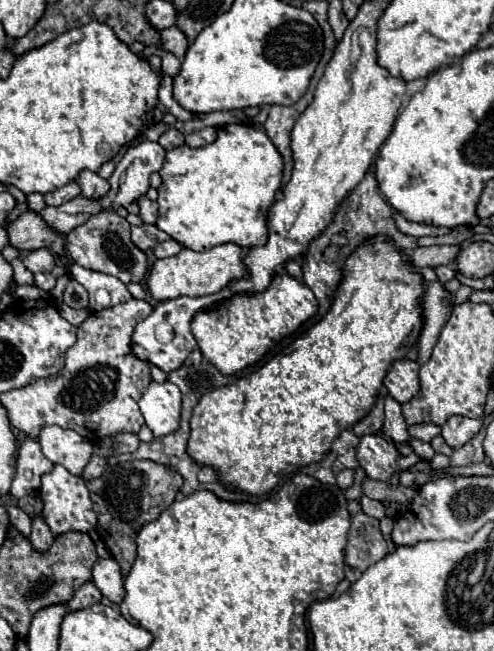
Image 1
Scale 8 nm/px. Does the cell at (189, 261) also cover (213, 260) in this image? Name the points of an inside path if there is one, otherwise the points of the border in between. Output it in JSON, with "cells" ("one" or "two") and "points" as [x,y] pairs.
{"cells":"one","points":[[204,269]]}

